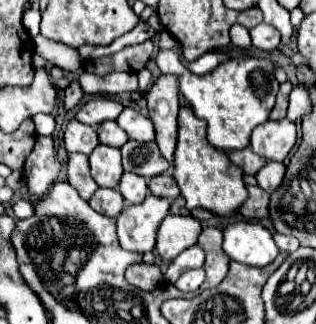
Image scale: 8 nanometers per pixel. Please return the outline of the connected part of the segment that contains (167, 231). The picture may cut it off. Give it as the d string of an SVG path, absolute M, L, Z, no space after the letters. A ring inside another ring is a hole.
M169 214L157 230L157 254L163 260L177 258L183 250L197 244L201 234L201 222L191 216Z

